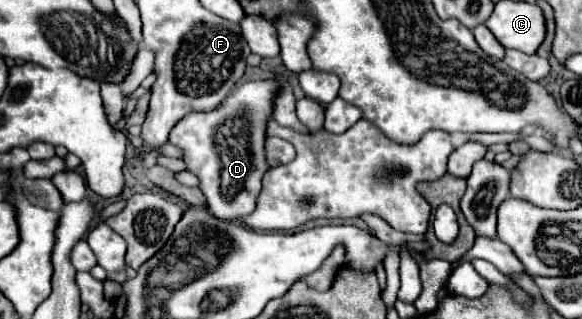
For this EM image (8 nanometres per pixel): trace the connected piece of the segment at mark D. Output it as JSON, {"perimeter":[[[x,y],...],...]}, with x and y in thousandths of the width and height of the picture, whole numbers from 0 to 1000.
{"perimeter":[[[471,251],[416,257],[378,339],[364,351],[330,351],[316,364],[292,414],[292,445],[316,470],[323,533],[344,558],[344,596],[371,683],[409,690],[433,671],[440,652],[450,552],[460,533],[454,439],[457,382],[467,364],[474,288],[478,263]]]}

